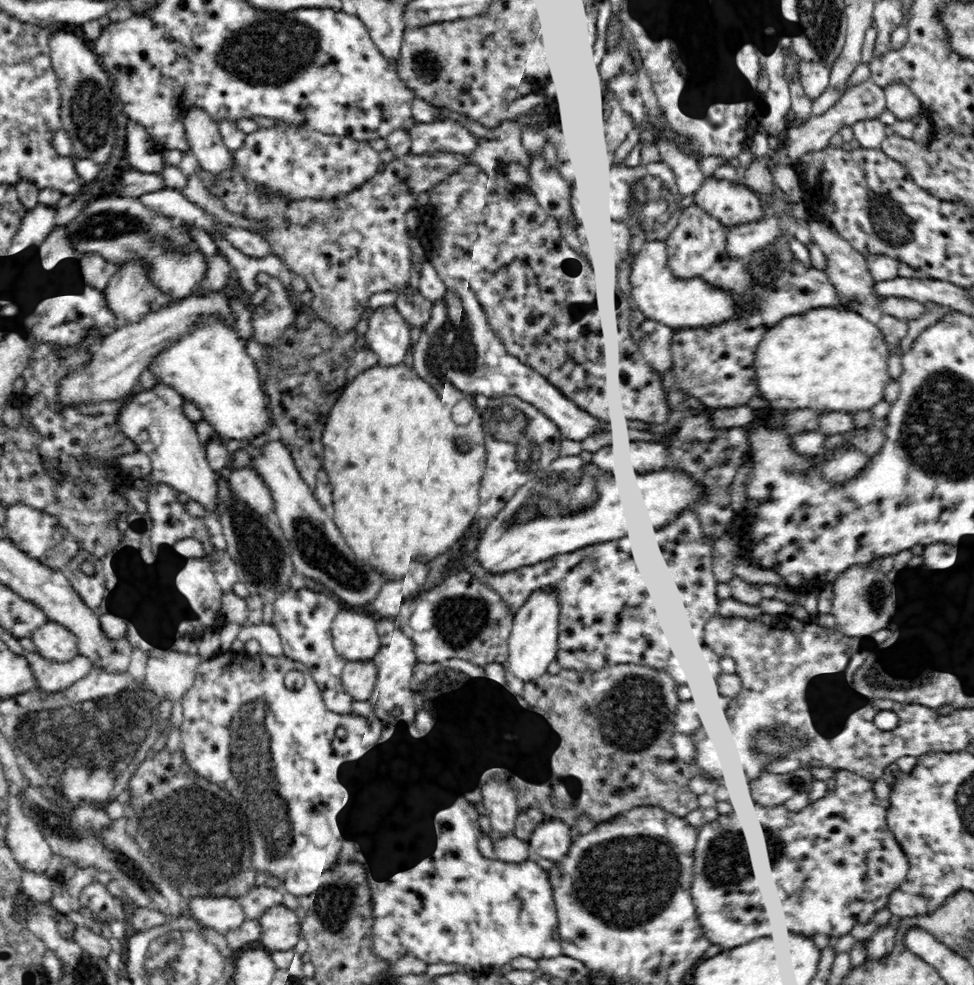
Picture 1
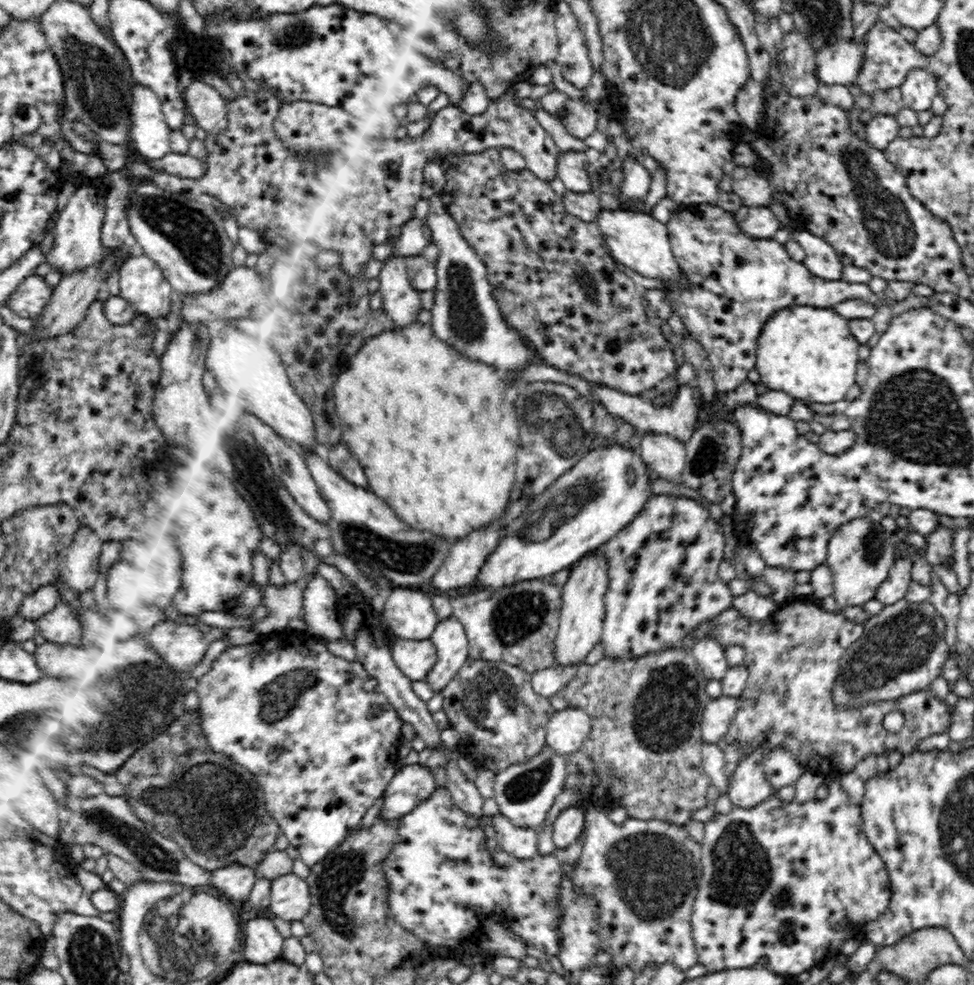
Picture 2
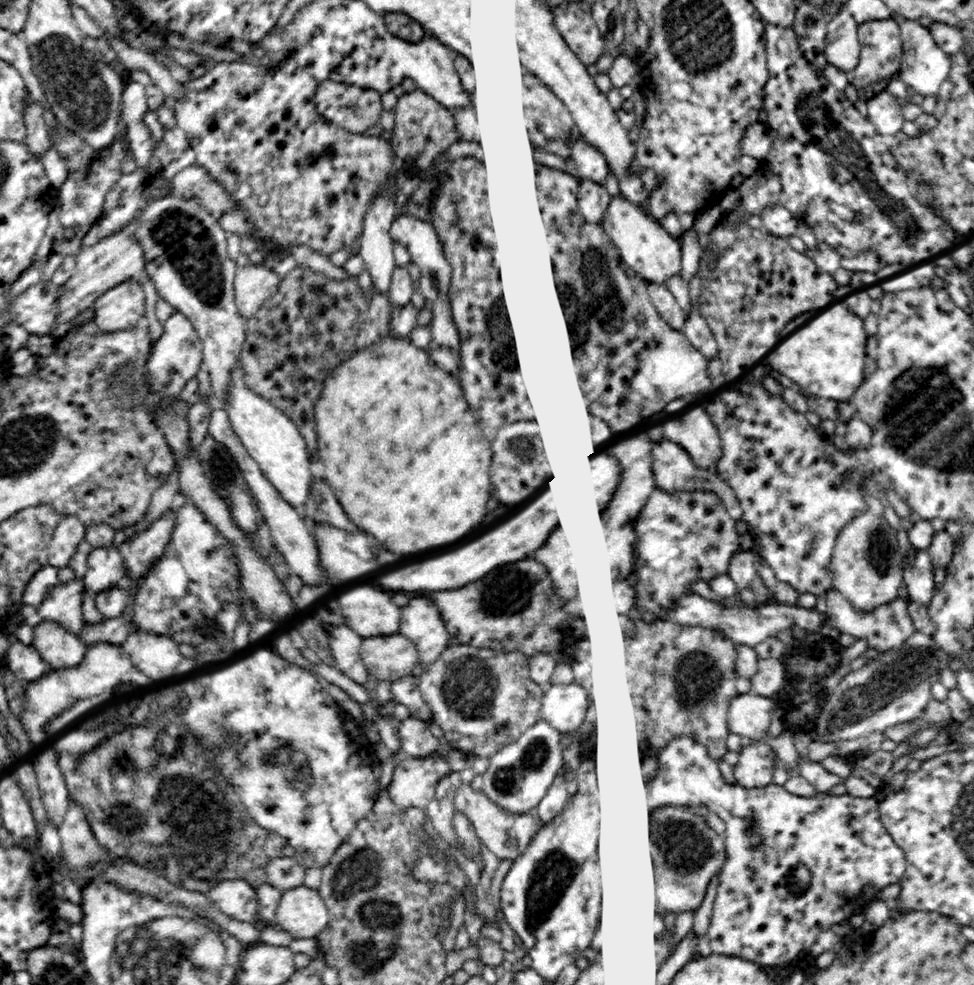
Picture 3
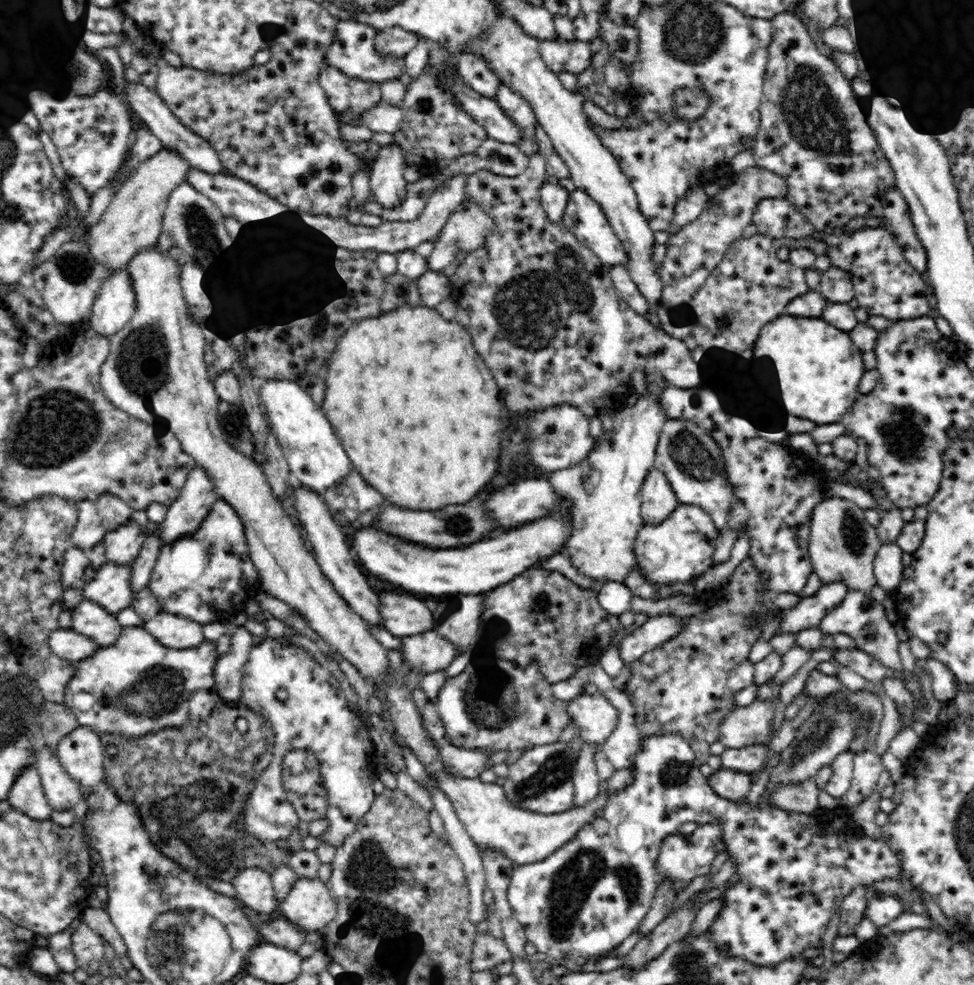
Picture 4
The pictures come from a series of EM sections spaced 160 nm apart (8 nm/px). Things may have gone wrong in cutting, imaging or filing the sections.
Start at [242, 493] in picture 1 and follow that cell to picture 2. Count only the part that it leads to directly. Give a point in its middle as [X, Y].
[291, 468]

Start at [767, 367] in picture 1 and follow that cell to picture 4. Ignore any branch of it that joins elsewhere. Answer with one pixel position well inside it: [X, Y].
[812, 370]

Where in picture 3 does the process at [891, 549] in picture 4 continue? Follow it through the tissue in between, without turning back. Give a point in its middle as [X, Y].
[920, 581]

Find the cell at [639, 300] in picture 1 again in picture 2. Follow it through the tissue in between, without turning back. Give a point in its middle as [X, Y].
[639, 241]

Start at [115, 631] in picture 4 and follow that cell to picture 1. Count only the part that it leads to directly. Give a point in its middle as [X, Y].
[53, 677]

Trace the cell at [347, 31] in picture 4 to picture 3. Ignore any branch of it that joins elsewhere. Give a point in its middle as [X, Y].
[337, 37]

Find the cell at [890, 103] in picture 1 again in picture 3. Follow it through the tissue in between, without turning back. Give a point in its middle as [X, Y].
[924, 66]

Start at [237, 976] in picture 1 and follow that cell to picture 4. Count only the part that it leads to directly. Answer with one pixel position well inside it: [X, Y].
[270, 962]

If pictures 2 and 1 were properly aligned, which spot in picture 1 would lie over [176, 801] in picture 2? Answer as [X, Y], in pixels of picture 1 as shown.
[170, 822]

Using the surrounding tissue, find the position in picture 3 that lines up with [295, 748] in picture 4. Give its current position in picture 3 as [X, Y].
[273, 742]

